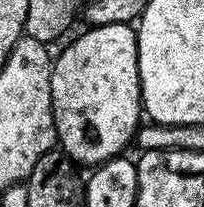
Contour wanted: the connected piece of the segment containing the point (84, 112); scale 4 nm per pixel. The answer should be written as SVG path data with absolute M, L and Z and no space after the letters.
M133 24L129 25L96 25L85 30L87 33L82 33L75 39L71 45L66 45L62 49L62 54L53 58L51 67L51 111L55 121L55 135L57 144L62 152L75 161L79 166L97 167L103 165L106 161L111 161L113 157L125 154L126 144L135 140L135 134L140 128L140 122L144 117L142 108L142 84L140 83L140 75L138 74L138 34Z

